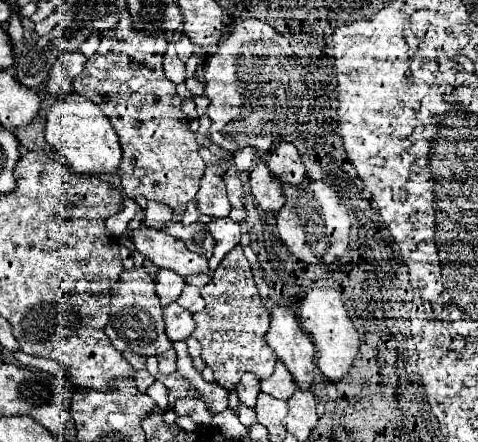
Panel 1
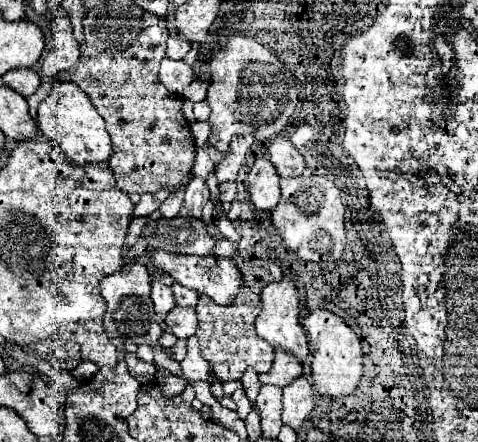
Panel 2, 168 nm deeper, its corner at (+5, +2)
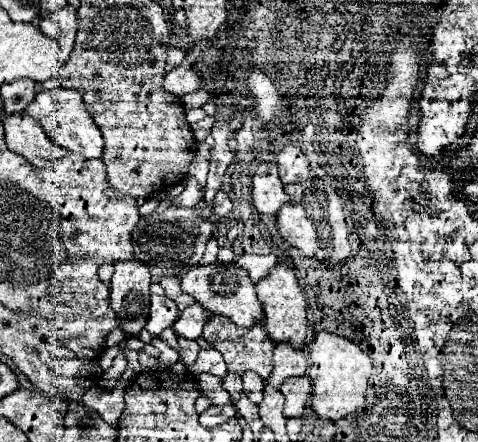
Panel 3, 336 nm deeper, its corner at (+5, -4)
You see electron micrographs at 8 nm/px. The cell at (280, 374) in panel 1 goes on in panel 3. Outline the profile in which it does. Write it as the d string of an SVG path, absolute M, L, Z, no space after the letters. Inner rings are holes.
M278 344L274 348L274 370L272 370L270 378L266 380L266 384L280 388L280 384L286 378L304 376L306 366L308 364L306 364L306 356L302 350L296 350L290 344Z

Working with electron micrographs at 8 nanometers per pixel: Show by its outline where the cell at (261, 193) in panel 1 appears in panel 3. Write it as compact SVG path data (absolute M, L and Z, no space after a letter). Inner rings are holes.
M262 162L252 180L252 202L260 214L276 214L288 202L288 194L278 178L276 162Z

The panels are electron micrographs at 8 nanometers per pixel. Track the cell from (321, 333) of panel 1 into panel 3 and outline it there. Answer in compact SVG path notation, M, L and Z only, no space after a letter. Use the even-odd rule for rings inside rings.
M318 332L308 344L308 378L312 380L312 408L320 418L340 420L364 404L364 392L372 374L372 360L358 344L332 332Z

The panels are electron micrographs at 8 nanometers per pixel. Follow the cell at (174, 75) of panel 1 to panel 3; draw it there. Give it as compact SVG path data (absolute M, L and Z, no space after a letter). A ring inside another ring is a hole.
M180 66L180 68L174 68L172 72L168 72L164 76L164 88L170 94L174 94L174 96L180 98L180 96L184 96L188 92L198 90L200 88L200 82L198 82L198 76L196 76L194 70Z

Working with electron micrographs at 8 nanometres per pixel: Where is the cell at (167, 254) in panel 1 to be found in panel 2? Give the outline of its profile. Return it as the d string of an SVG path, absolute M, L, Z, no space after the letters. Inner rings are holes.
M154 252L152 254L152 262L162 268L166 274L170 274L178 284L192 288L200 294L210 296L216 304L220 306L230 306L234 304L234 298L238 296L240 288L244 288L244 276L240 272L240 268L234 264L234 260L228 258L220 258L214 254L208 256L182 256L182 254L170 254L170 252Z

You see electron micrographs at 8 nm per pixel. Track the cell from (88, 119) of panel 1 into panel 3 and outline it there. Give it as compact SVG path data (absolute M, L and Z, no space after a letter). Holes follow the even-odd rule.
M54 88L54 90L40 90L34 98L34 102L26 108L26 114L30 114L32 118L36 118L40 122L40 126L44 128L44 132L64 150L70 152L78 152L84 158L102 158L102 148L104 148L104 140L102 140L102 132L100 128L94 124L90 112L84 106L84 100L80 96L80 92L76 90L66 90L66 88Z

